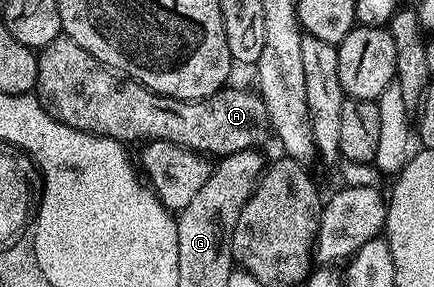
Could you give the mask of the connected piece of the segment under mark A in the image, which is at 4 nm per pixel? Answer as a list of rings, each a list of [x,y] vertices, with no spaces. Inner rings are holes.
[[[66,37],[55,39],[49,46],[42,48],[38,56],[39,73],[35,82],[38,98],[57,121],[78,131],[118,139],[124,145],[160,139],[204,157],[222,157],[259,149],[264,146],[262,143],[266,141],[267,135],[269,139],[267,110],[262,95],[254,90],[242,91],[239,87],[228,85],[207,99],[174,99],[168,95],[159,95],[133,79],[120,77],[104,63],[98,63],[92,55],[85,53],[81,45]]]

